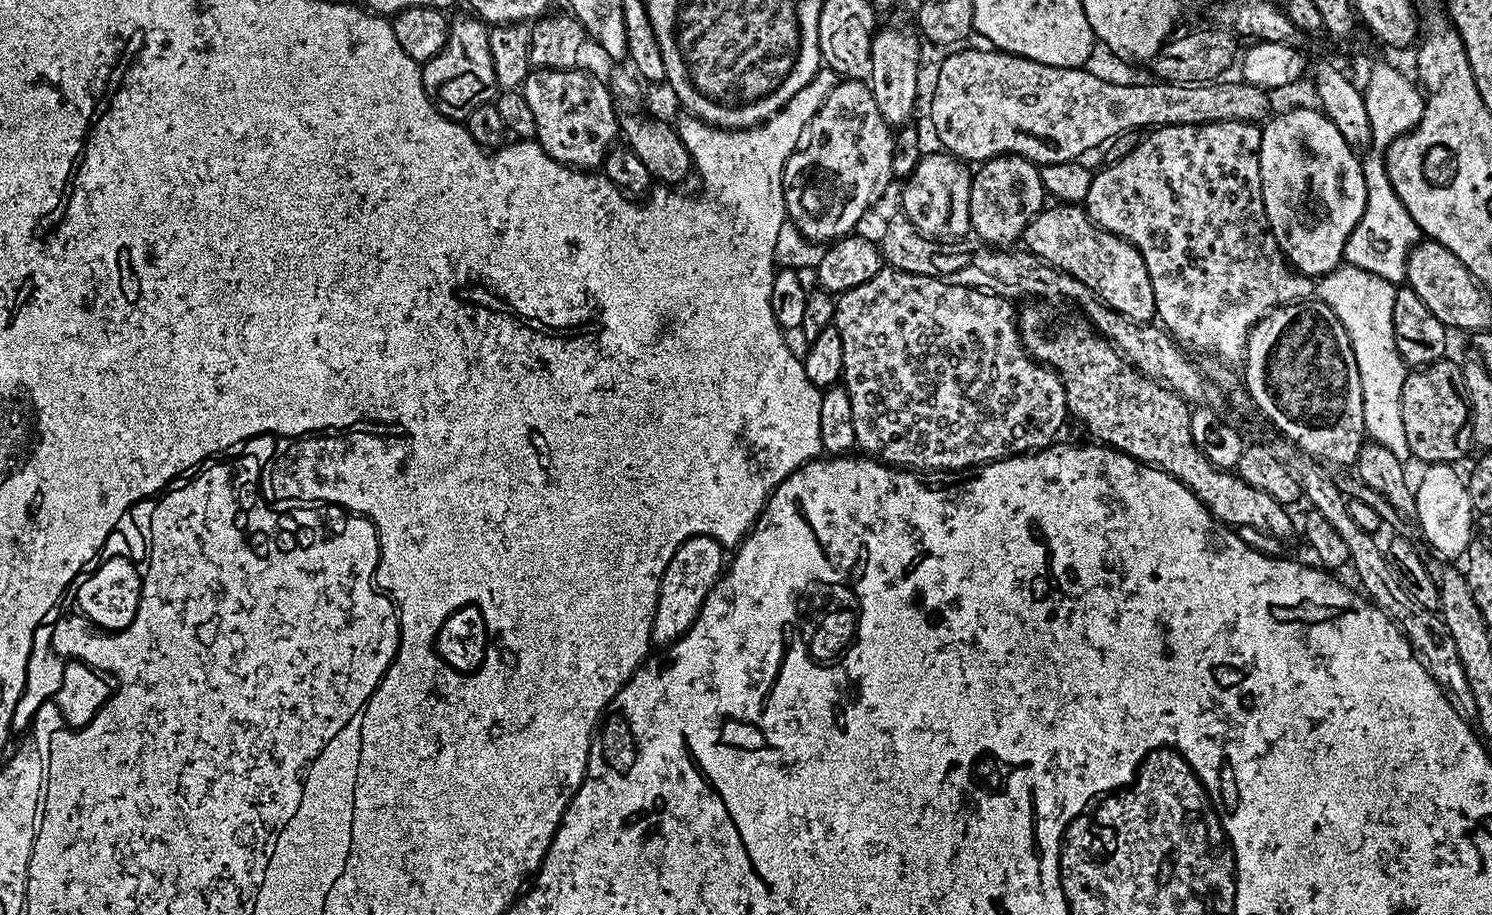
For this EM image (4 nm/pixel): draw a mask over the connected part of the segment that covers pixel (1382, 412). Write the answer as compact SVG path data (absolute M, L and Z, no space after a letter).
M1344 262L1340 267L1319 277L1314 284L1315 295L1326 306L1338 314L1342 326L1348 332L1348 337L1354 350L1354 358L1358 362L1358 374L1362 382L1362 402L1364 403L1364 426L1367 435L1373 441L1394 450L1398 454L1408 452L1406 442L1406 430L1402 426L1402 382L1406 375L1406 365L1400 350L1396 345L1396 334L1394 332L1394 298L1396 288L1390 281L1382 277L1368 273L1365 269L1356 268L1354 265Z

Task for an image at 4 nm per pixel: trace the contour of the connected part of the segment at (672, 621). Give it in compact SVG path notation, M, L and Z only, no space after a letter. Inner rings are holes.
M691 536L678 550L666 566L660 579L656 613L652 623L652 644L667 646L675 644L688 627L698 618L700 607L722 575L726 564L725 549L712 536ZM721 567L721 568L720 568Z

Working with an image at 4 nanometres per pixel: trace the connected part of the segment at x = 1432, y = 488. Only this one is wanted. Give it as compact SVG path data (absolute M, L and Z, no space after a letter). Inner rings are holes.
M1447 461L1429 463L1422 480L1416 484L1414 495L1416 497L1415 516L1418 516L1422 532L1429 544L1446 560L1460 559L1467 553L1474 533L1472 522L1476 518L1470 492L1465 477L1455 470L1456 466Z

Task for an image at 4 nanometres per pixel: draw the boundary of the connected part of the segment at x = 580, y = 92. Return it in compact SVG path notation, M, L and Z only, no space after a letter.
M539 68L529 71L523 82L522 91L530 111L534 114L536 143L542 145L546 154L560 164L567 164L577 170L596 170L603 165L604 155L618 140L618 111L612 105L613 93L609 85L591 76L588 72L580 72L575 68Z

